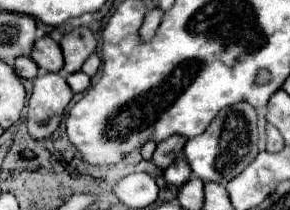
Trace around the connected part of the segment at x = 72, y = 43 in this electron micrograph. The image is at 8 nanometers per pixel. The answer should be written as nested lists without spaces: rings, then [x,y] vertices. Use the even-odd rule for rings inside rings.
[[[77,27],[63,35],[61,49],[65,57],[65,73],[75,73],[87,61],[87,57],[97,49],[97,39],[87,27]]]

